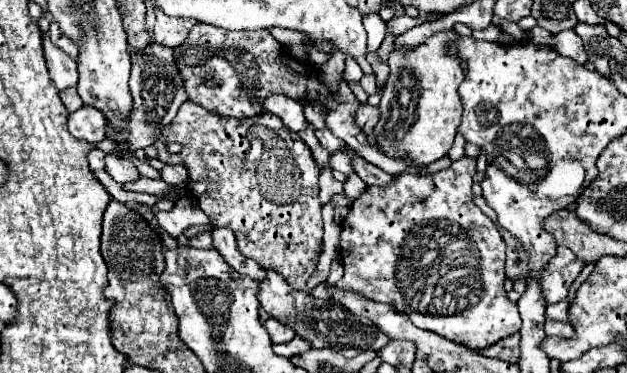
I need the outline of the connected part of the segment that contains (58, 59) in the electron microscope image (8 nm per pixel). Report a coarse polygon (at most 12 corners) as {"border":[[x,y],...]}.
{"border":[[41,17],[49,75],[59,91],[77,87],[77,63],[45,39],[49,17]]}

